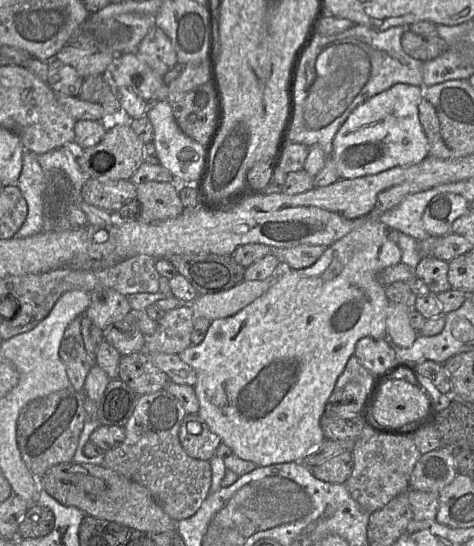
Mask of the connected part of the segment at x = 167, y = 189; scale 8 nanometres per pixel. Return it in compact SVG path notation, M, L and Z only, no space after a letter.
M149 181L136 186L136 199L141 205L139 219L160 222L179 216L184 206L173 183Z

